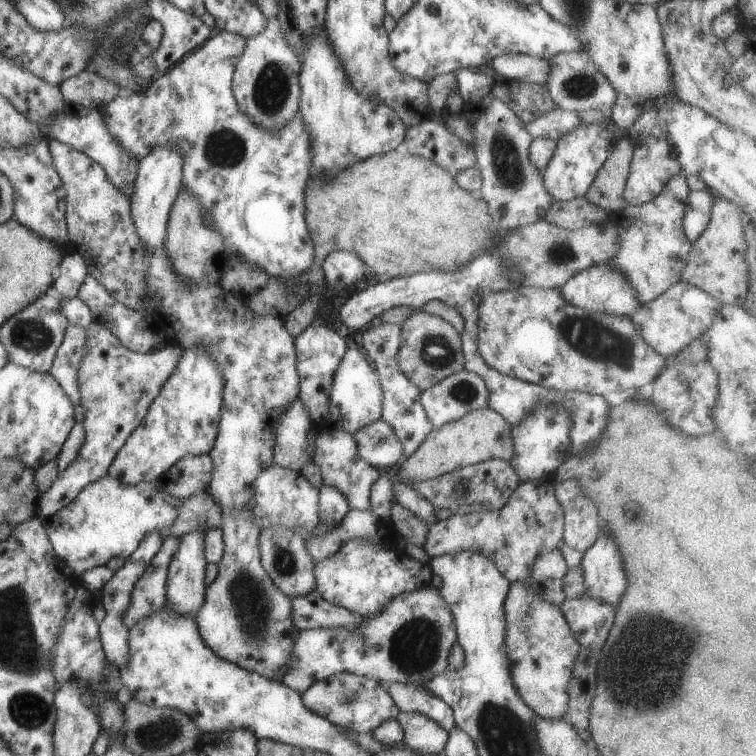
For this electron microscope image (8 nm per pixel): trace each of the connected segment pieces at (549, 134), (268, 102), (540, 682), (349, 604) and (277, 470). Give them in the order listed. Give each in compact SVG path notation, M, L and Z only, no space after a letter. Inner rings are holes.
M556 107L528 123L526 128L533 138L542 137L561 141L570 130L576 128L581 122L578 112Z
M277 18L267 19L267 27L256 36L247 38L247 46L244 47L242 56L237 62L233 72L232 88L233 95L238 103L239 109L247 114L254 123L262 128L279 131L290 122L299 112L300 83L299 72L301 69L301 58L296 54L294 47L284 38Z
M520 581L511 585L504 610L507 624L505 645L516 690L536 716L564 718L568 710L567 685L581 649L565 614L559 605L528 592L527 586Z
M355 538L342 543L340 550L317 562L313 568L320 596L332 604L344 607L363 619L381 613L389 601L405 592L412 592L431 584L431 566L406 556L404 552L382 546L378 541Z
M273 464L254 479L253 487L254 494L249 505L261 532L271 526L280 525L284 529L293 530L304 539L313 534L313 530L320 523L319 493L304 475Z

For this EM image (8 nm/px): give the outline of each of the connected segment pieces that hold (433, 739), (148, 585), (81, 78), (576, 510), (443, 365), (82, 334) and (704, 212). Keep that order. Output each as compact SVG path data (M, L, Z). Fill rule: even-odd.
M400 711L396 720L403 728L403 742L422 755L440 754L449 739L449 732L435 720L419 712Z
M173 536L163 540L160 550L134 585L130 604L121 616L122 622L128 628L132 628L137 622L150 616L165 604L167 572L172 557L178 550L179 538Z
M81 70L59 84L66 101L91 109L96 113L110 102L122 89L117 83L98 76L90 70Z
M575 479L555 484L558 502L565 512L561 544L585 553L599 537L601 526L597 506L581 491Z
M414 310L401 324L398 364L400 370L423 391L451 374L465 369L463 347L461 334L456 331L456 327L438 315Z
M80 325L67 326L62 344L58 347L49 370L75 407L81 404L78 369L85 353L86 331Z
M707 188L689 192L683 227L692 243L701 237L706 225L710 222L711 208L715 199L716 196Z

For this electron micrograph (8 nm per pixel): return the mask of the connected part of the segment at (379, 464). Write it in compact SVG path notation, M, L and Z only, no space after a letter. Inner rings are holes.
M382 420L373 422L357 430L353 437L359 455L380 471L384 471L402 460L403 444L387 422Z

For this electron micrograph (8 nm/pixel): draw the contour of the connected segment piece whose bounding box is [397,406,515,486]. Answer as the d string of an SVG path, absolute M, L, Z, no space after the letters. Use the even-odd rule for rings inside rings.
M488 406L474 409L462 418L432 429L409 459L401 463L397 478L407 486L414 486L416 483L435 479L456 469L472 466L488 459L502 459L509 462L514 453L511 424Z

